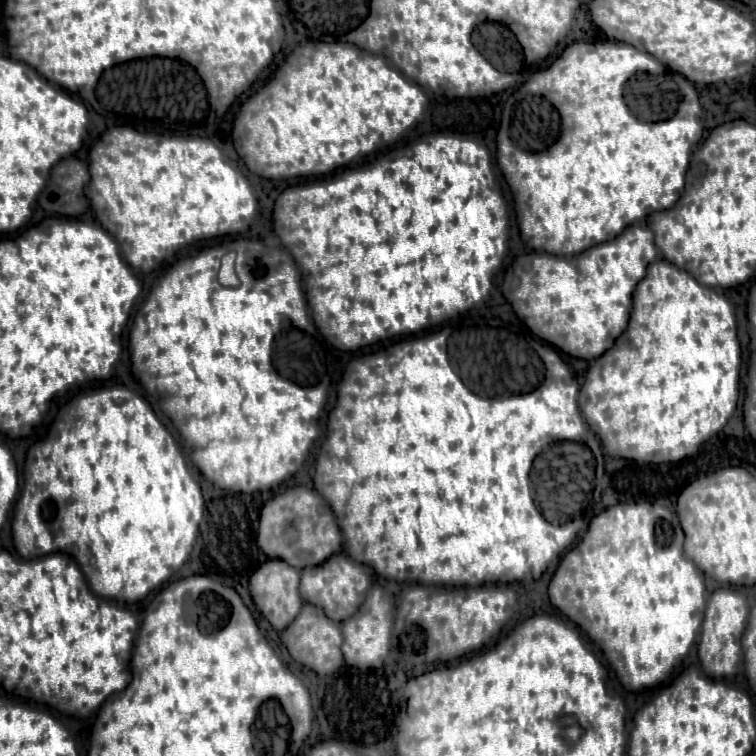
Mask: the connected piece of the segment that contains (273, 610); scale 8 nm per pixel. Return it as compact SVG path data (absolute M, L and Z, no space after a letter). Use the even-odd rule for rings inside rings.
M266 560L252 576L250 576L250 594L262 616L278 630L282 632L300 612L302 608L302 598L298 592L298 582L300 582L300 572L286 564L284 560Z

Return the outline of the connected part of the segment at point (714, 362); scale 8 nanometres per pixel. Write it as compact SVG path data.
M654 260L652 264L648 264L646 276L636 284L636 290L632 294L632 310L630 310L628 328L614 342L614 346L610 350L606 350L602 356L598 356L588 366L586 376L584 376L584 384L580 388L578 404L580 404L580 410L582 410L584 418L586 418L588 428L600 438L604 450L610 456L636 460L640 464L644 464L644 462L652 462L652 464L678 462L678 460L682 460L686 456L696 454L698 448L710 436L714 436L718 430L722 430L724 424L730 420L730 416L736 410L736 402L738 402L738 372L740 372L740 344L738 344L738 336L736 336L736 318L734 318L732 304L726 300L724 294L716 292L710 286L704 286L704 284L696 282L686 270L676 268L668 260Z

